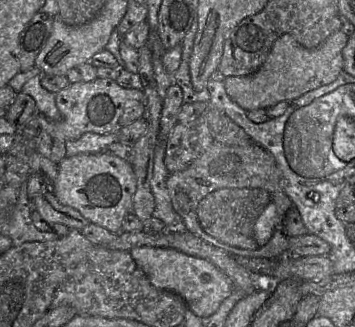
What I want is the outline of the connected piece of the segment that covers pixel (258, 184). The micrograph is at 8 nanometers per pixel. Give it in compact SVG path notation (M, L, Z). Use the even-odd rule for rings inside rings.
M217 142L211 146L186 169L169 173L166 179L166 187L171 198L174 210L181 219L181 227L200 237L207 243L221 248L233 256L258 257L266 259L278 259L288 254L289 237L285 230L285 217L292 207L292 201L281 188L281 171L274 157L263 147L255 142L240 146L229 146ZM222 188L259 188L267 191L277 208L277 222L270 240L256 249L241 249L227 245L207 234L201 227L197 218L199 202L210 192Z

